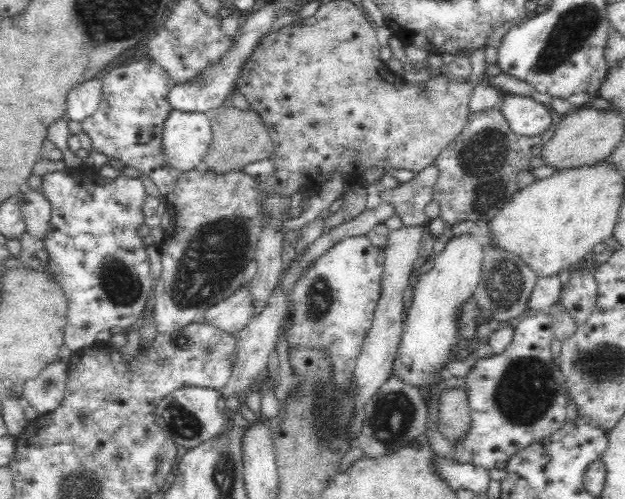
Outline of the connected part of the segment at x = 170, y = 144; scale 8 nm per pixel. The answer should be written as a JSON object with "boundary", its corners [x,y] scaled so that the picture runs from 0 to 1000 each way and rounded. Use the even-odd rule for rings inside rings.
{"boundary":[[[272,220],[258,257],[258,301],[266,333],[286,347],[322,335],[341,271],[334,228]]]}

